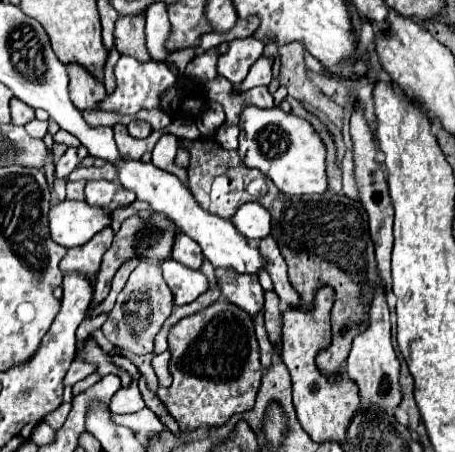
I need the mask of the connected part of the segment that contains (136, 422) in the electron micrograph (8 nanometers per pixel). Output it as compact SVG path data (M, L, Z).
M144 408L133 414L112 414L112 420L122 426L129 427L135 432L160 433L166 429L156 415L148 408Z

